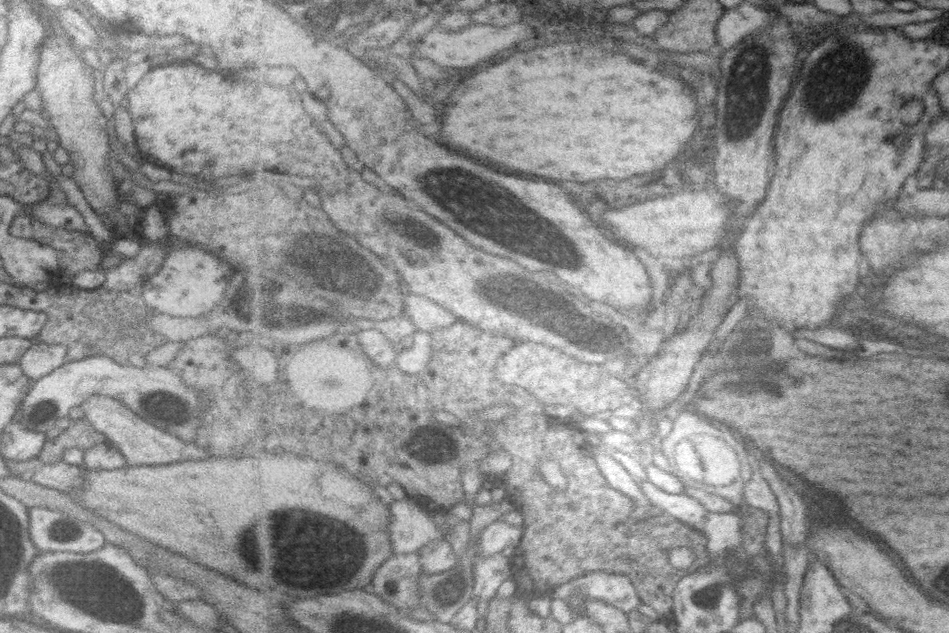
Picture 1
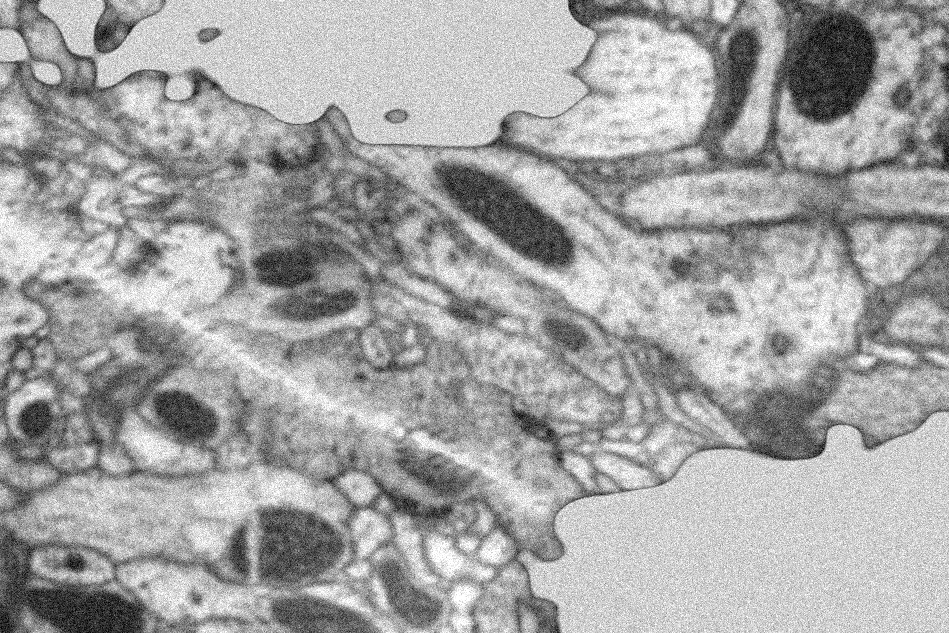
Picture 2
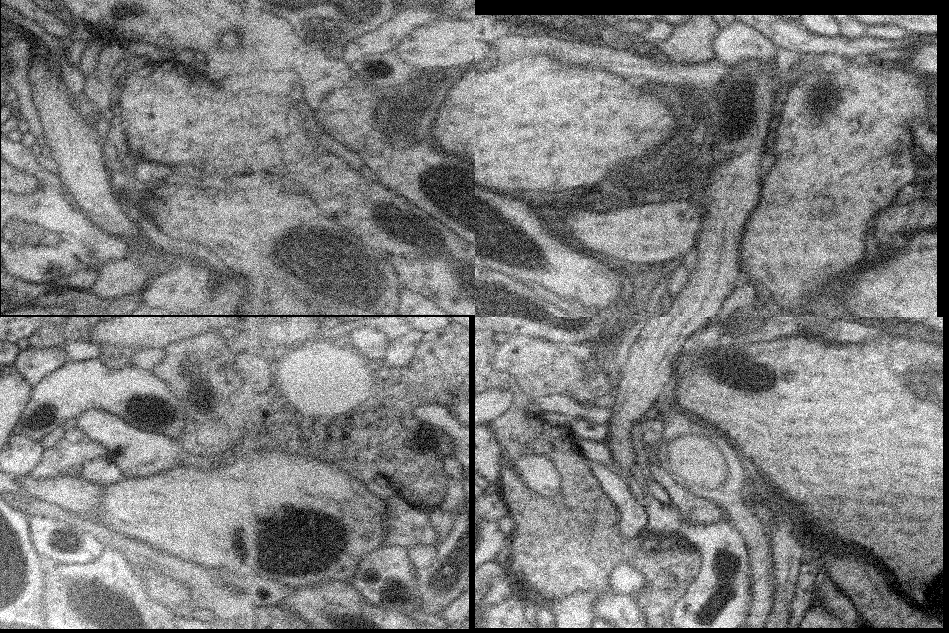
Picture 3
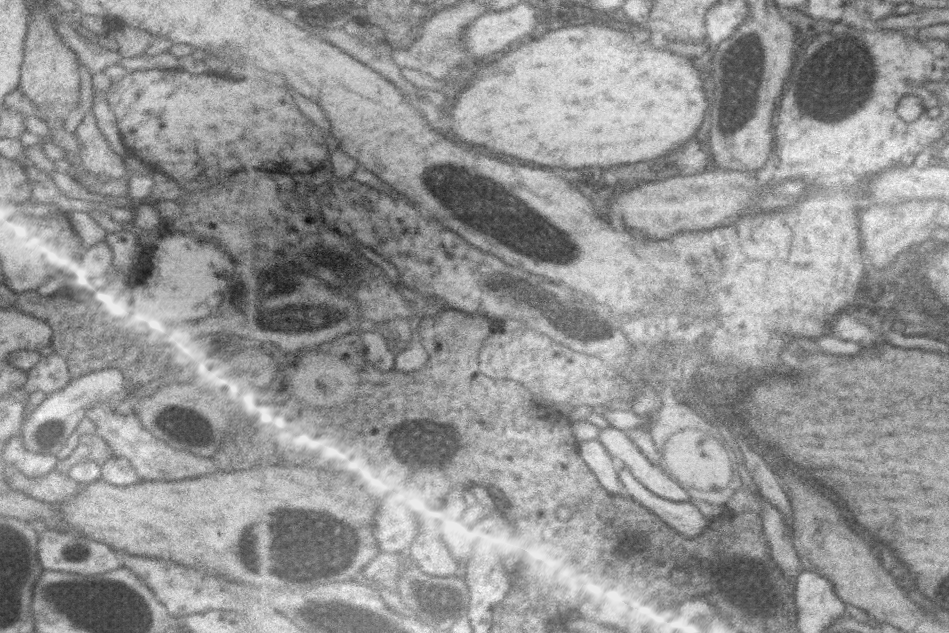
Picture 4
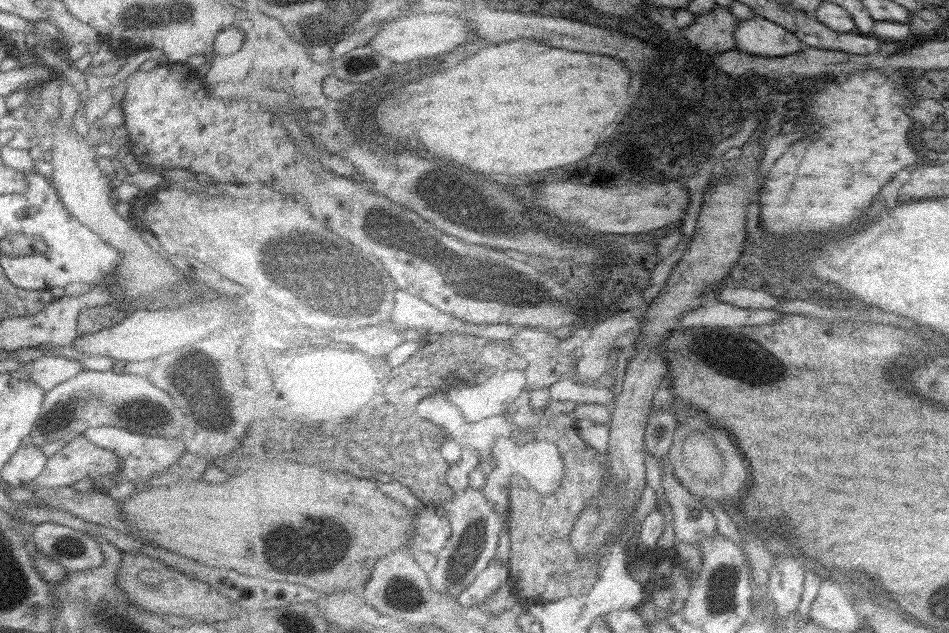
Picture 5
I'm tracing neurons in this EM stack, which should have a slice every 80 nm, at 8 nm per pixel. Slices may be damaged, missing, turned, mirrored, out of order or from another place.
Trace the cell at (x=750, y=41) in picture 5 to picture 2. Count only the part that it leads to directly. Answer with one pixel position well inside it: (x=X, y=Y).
(x=727, y=2)

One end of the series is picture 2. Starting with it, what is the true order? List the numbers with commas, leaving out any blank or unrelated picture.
2, 4, 1, 3, 5

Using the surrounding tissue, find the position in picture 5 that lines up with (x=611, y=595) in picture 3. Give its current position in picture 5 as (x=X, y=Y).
(x=601, y=604)

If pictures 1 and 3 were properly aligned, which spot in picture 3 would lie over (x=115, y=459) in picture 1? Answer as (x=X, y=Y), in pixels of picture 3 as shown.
(x=112, y=468)

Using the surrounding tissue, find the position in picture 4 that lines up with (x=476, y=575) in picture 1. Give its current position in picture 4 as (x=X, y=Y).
(x=476, y=585)

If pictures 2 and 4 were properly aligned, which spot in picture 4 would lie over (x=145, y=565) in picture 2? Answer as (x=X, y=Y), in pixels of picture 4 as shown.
(x=150, y=558)

